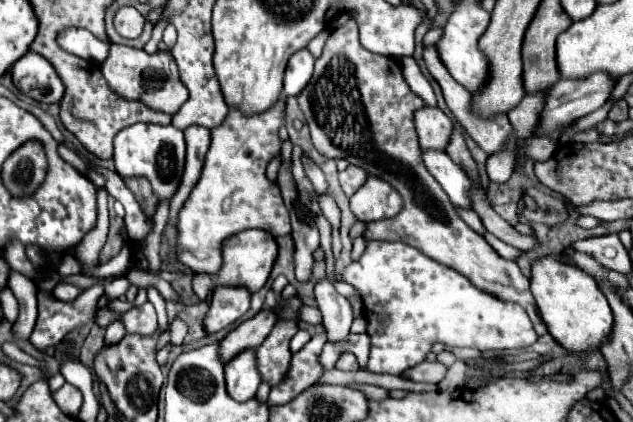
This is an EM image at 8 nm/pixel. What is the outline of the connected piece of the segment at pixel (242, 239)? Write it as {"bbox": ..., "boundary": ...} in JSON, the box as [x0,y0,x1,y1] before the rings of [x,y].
{"bbox":[192,230,278,300],"boundary":[[[264,230],[236,232],[234,236],[226,238],[226,242],[224,242],[222,268],[216,274],[194,273],[192,276],[192,290],[200,300],[204,300],[218,286],[244,286],[254,294],[266,284],[266,280],[270,276],[270,270],[274,266],[276,254],[278,254],[278,246],[268,232],[264,232]]]}

